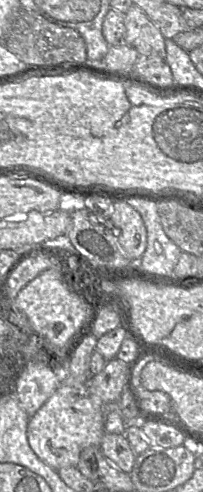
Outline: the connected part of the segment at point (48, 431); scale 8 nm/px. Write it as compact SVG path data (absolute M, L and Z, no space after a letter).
M57 390L41 408L29 418L28 443L44 463L55 471L64 467L76 467L81 452L88 447L100 447L104 433L105 408L87 392L65 396Z

